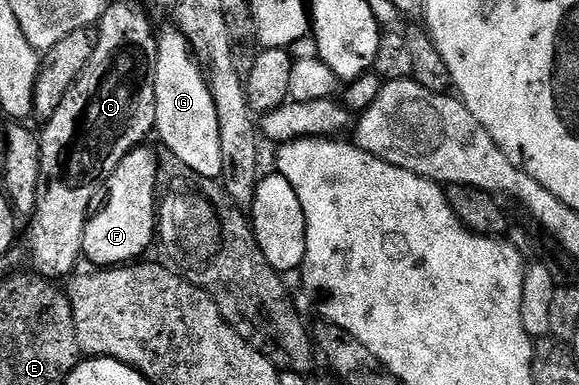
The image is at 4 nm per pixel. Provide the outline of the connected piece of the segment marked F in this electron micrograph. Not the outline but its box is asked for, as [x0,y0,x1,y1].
[82,148,159,268]

